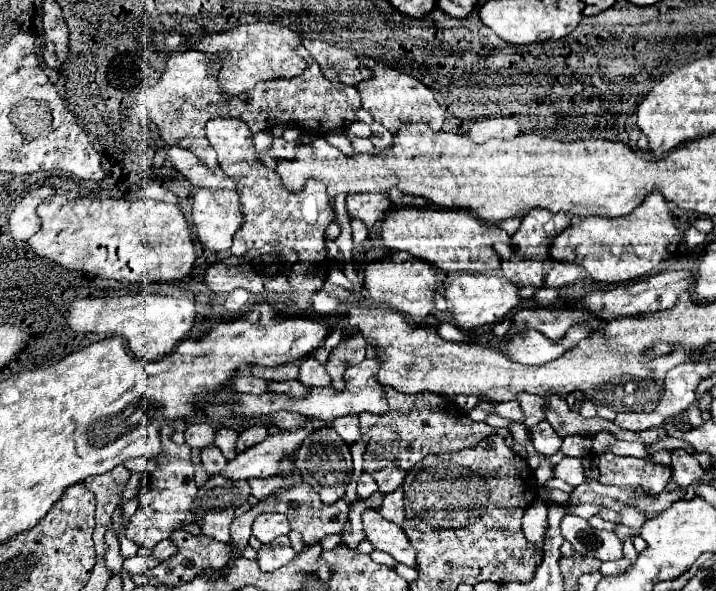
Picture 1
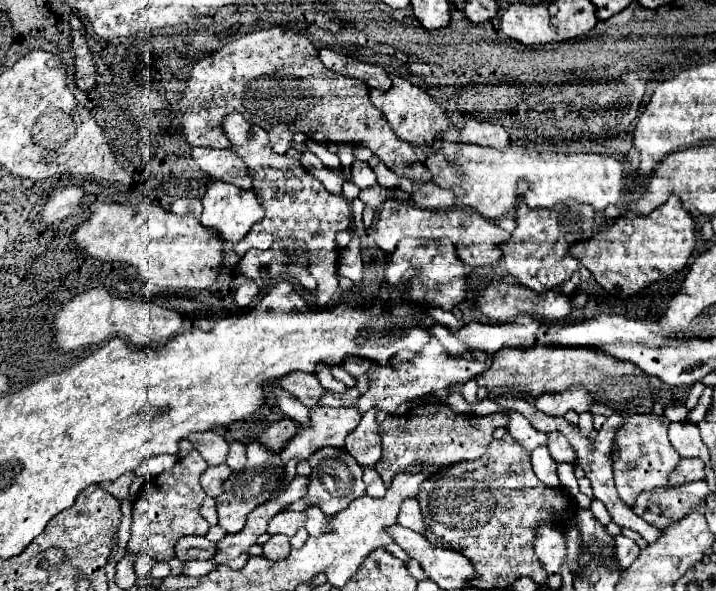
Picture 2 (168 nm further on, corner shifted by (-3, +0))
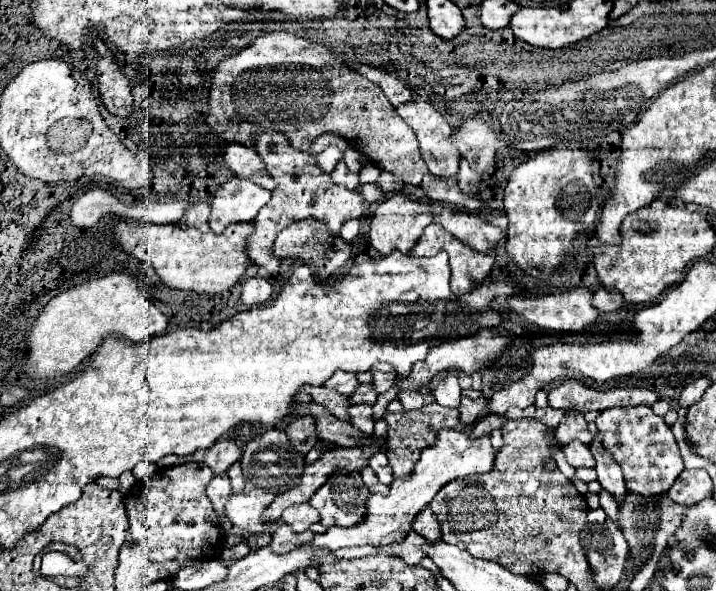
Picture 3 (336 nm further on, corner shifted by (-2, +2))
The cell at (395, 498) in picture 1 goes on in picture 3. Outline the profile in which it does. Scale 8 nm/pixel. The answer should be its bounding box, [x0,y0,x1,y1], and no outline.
[411,508,441,542]

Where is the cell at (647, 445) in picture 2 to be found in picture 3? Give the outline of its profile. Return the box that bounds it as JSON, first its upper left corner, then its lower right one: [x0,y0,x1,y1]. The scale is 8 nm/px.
[595,406,685,498]

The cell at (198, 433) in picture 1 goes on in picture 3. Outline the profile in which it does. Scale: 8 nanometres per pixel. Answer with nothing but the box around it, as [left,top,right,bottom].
[215,440,241,474]

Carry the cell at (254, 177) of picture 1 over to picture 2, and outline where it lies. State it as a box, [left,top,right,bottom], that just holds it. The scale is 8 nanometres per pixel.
[236,126,352,304]

